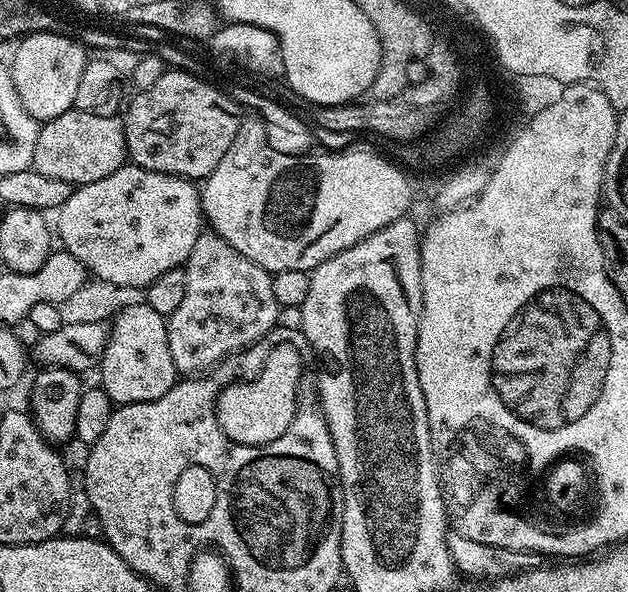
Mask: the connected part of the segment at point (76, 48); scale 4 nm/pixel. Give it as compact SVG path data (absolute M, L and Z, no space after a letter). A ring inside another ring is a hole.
M37 32L36 34L39 39L32 39L30 35L25 35L18 40L18 44L23 47L23 51L27 51L27 55L23 55L23 59L27 59L27 67L19 67L19 71L23 71L23 75L19 75L19 87L16 91L23 108L33 118L46 121L74 108L77 85L81 82L81 73L87 64L89 51L83 43L68 35L57 32Z

